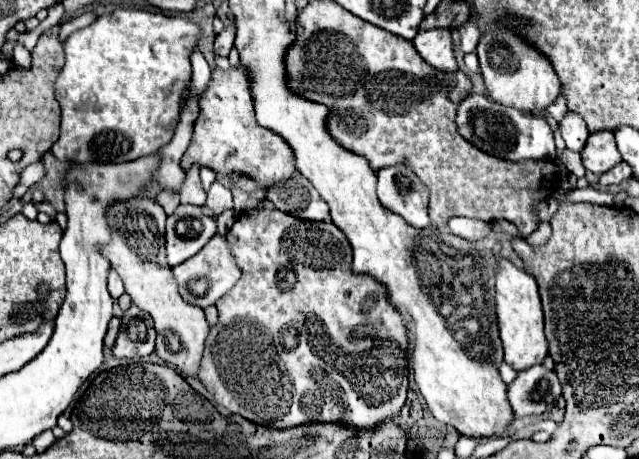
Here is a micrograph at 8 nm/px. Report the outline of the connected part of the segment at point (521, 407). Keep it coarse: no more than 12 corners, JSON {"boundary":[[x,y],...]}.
{"boundary":[[544,365],[520,371],[508,385],[516,419],[550,411],[558,375]]}

